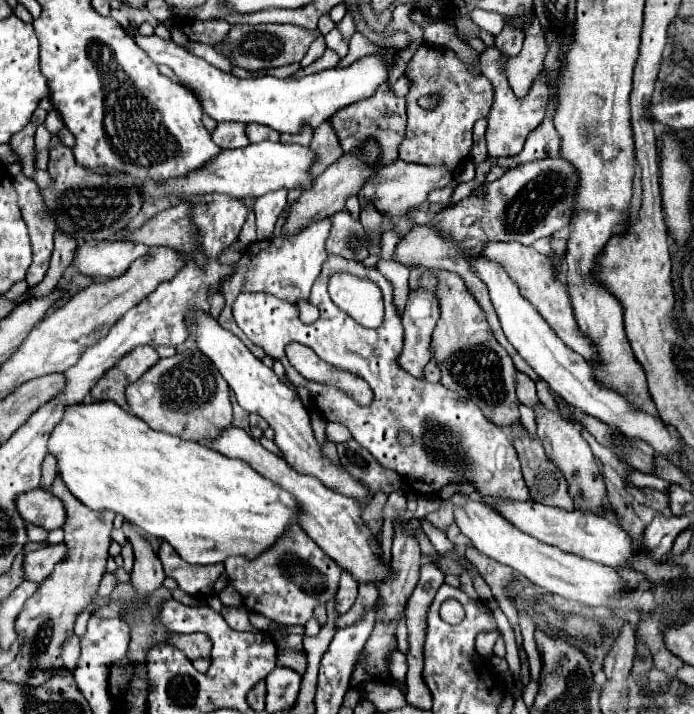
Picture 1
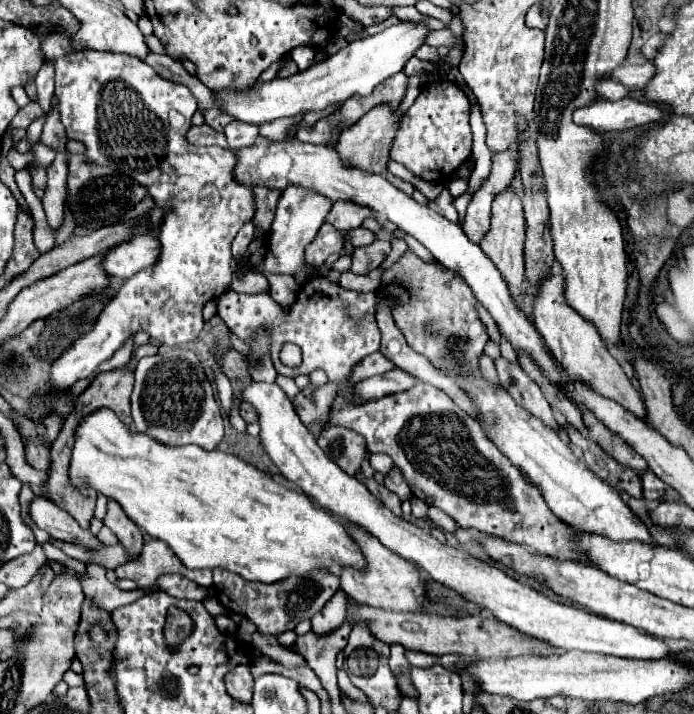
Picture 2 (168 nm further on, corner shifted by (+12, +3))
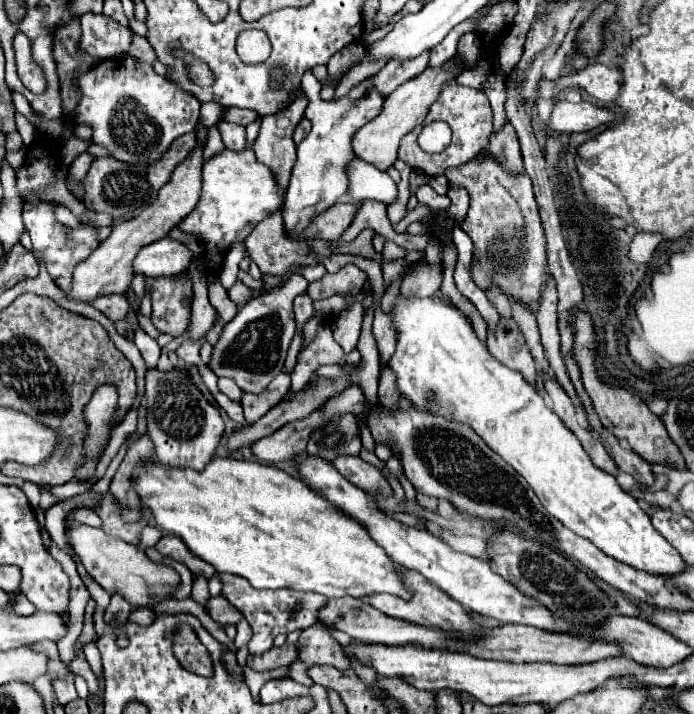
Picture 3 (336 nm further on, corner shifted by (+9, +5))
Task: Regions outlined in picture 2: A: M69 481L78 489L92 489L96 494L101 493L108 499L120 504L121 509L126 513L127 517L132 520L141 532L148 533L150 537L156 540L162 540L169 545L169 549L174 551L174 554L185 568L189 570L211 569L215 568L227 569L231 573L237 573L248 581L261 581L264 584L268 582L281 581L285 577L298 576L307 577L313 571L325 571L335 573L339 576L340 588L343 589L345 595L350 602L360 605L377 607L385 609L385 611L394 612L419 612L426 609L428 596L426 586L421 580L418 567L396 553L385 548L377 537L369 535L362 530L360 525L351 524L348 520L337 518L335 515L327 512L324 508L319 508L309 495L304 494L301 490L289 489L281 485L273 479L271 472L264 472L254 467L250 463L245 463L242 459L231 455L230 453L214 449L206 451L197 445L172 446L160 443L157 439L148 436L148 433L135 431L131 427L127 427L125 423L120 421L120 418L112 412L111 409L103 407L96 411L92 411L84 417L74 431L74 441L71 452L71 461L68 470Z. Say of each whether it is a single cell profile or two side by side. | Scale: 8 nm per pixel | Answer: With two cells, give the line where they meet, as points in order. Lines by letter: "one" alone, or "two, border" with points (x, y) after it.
A: two, border (341, 519), (347, 535), (363, 556), (364, 565), (361, 568), (343, 567), (339, 575)

